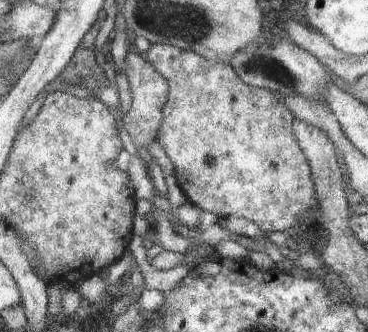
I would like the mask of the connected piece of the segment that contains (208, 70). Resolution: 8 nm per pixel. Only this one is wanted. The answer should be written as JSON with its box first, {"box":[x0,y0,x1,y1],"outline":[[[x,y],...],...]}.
{"box":[146,43,317,232],"outline":[[[163,43],[151,44],[146,52],[148,63],[160,74],[169,87],[163,118],[156,142],[174,164],[174,172],[187,201],[218,218],[242,217],[261,230],[276,232],[298,224],[310,210],[317,213],[311,167],[292,132],[294,116],[276,100],[271,90],[244,84],[236,72],[224,62],[210,62],[206,58]]]}

